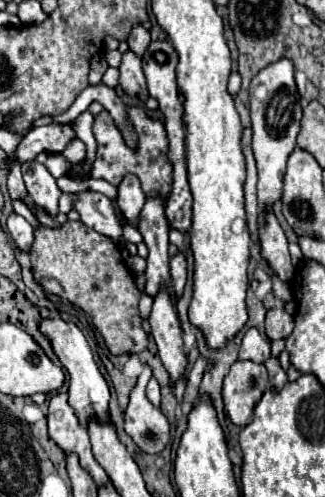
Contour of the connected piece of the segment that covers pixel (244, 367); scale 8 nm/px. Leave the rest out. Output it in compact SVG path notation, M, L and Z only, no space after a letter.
M235 361L223 381L223 403L229 419L245 427L253 421L253 409L267 389L269 377L265 365L253 361Z

